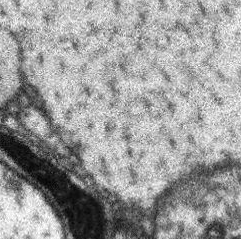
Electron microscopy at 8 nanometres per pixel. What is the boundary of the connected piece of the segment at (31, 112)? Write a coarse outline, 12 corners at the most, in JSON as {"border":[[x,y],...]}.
{"border":[[33,106],[17,114],[21,124],[53,152],[69,156],[69,148],[51,128],[49,118]]}

